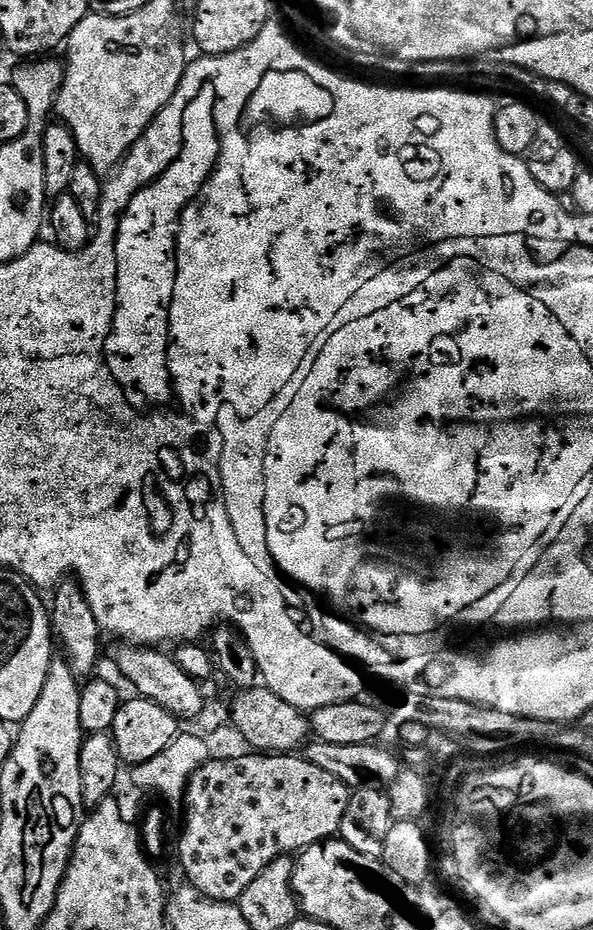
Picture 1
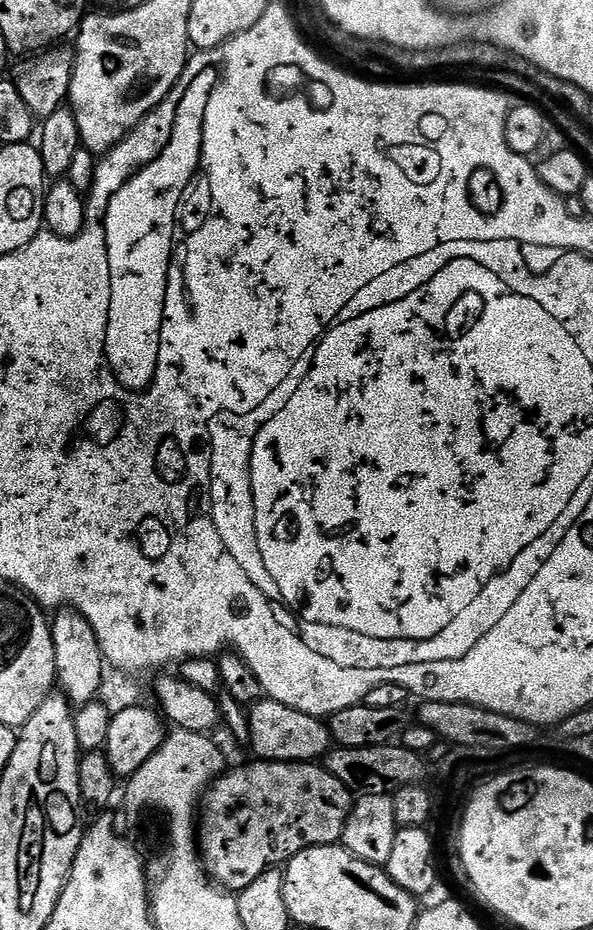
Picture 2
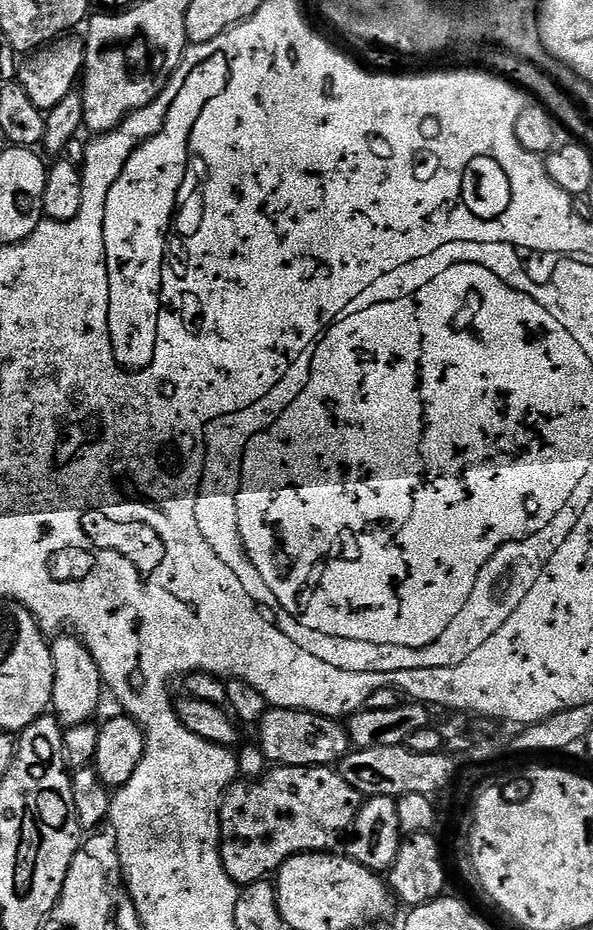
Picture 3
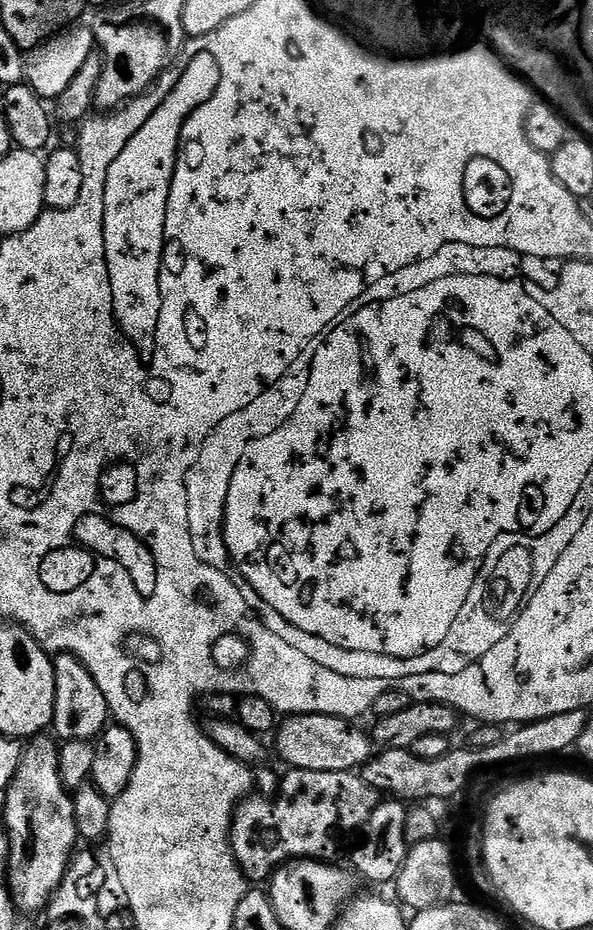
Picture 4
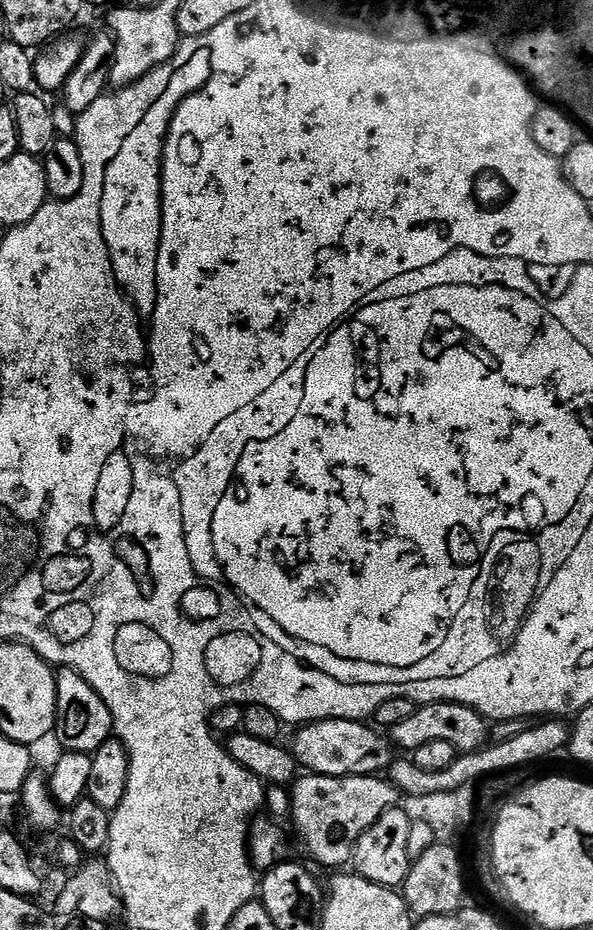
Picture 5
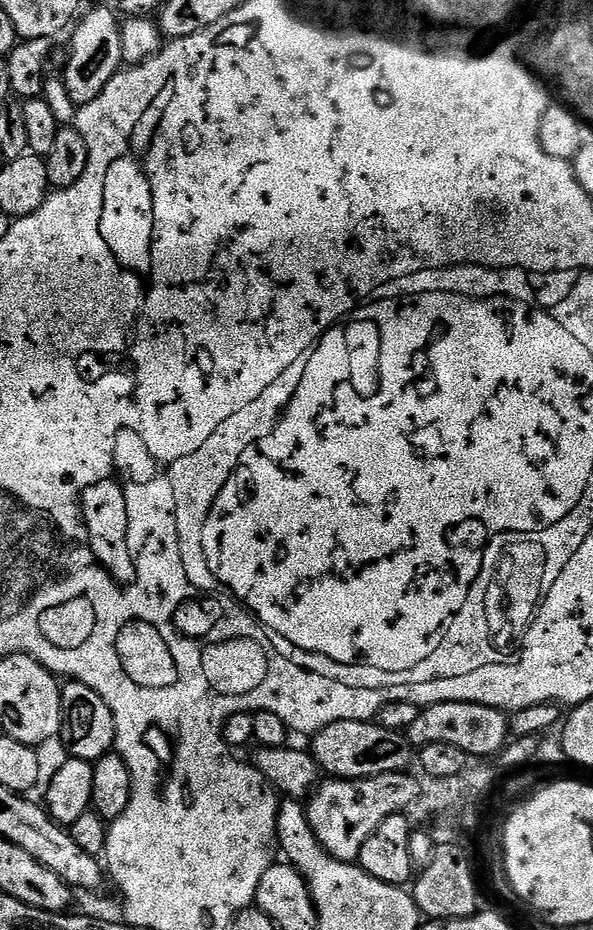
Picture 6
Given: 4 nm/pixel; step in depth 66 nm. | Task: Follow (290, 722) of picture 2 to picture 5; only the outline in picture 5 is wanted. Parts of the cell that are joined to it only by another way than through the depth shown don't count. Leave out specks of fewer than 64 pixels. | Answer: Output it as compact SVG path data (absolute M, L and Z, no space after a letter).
M316 720L313 724L299 725L295 732L296 737L290 743L292 756L305 773L313 776L374 776L390 768L394 759L391 739L363 720Z

